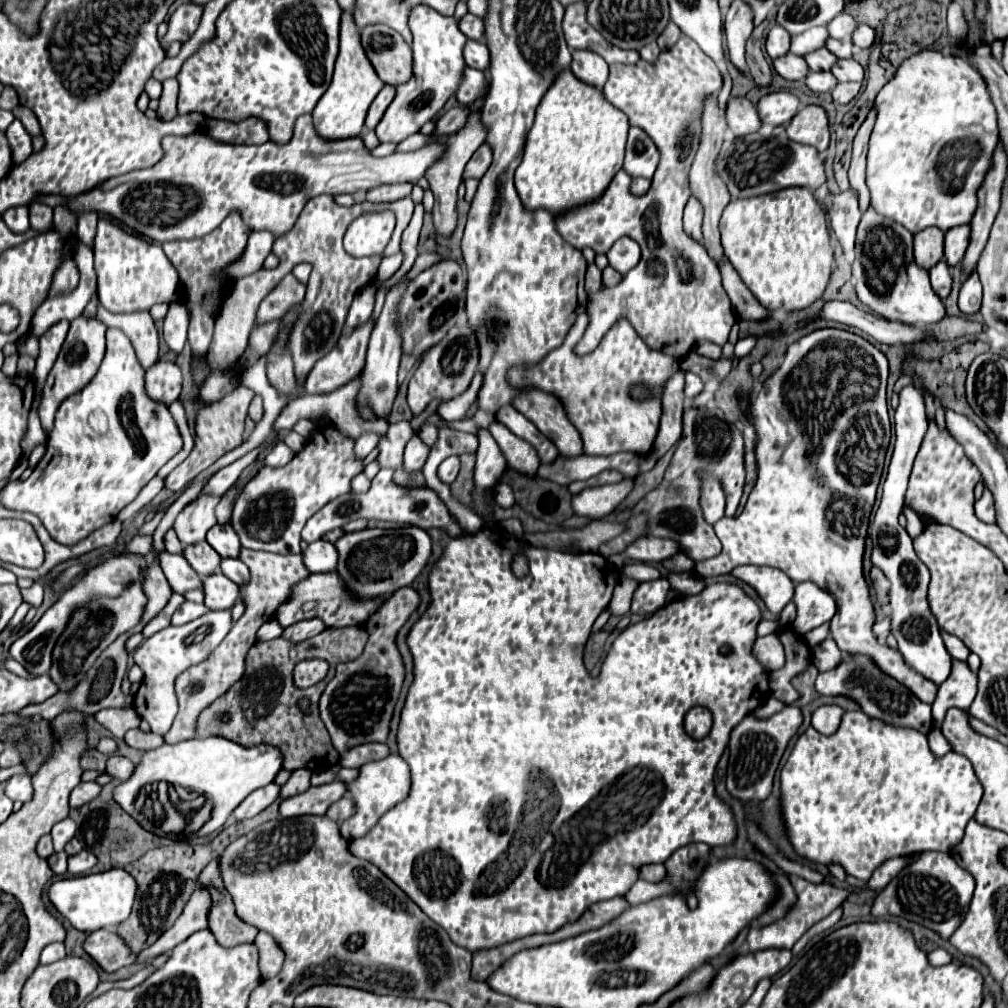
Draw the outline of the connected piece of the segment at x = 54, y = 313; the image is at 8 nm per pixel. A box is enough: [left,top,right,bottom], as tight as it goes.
[32,243,97,336]

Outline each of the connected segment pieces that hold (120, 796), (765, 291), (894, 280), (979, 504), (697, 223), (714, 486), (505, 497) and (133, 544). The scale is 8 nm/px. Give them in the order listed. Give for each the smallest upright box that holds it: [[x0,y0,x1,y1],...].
[[114,736,282,838],[720,188,834,310],[852,210,946,326],[974,488,994,524],[684,198,702,242],[702,478,724,524],[494,483,515,508],[124,534,152,554]]

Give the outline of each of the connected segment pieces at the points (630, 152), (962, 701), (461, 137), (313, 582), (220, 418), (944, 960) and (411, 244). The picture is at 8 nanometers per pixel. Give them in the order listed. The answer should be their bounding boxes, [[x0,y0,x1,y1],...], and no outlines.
[[624,126,658,178],[932,660,978,724],[426,102,486,238],[276,572,386,628],[166,386,254,490],[928,948,952,966],[402,203,424,266]]

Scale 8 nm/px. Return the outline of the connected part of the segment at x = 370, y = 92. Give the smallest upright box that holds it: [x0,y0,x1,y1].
[314,10,384,140]

